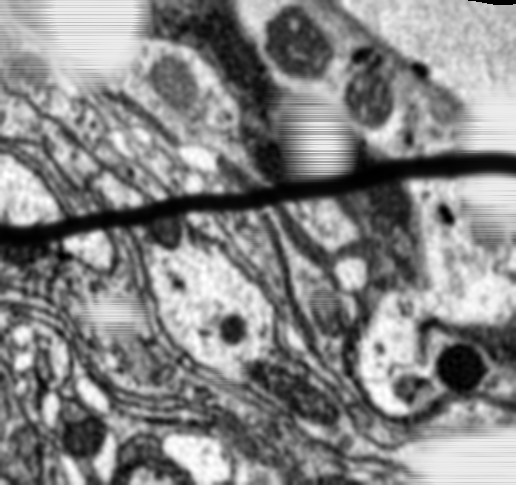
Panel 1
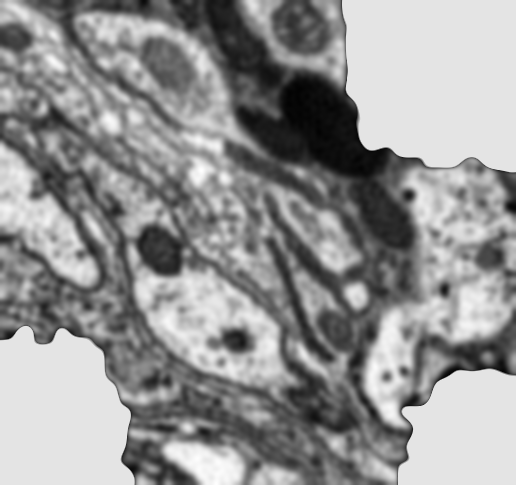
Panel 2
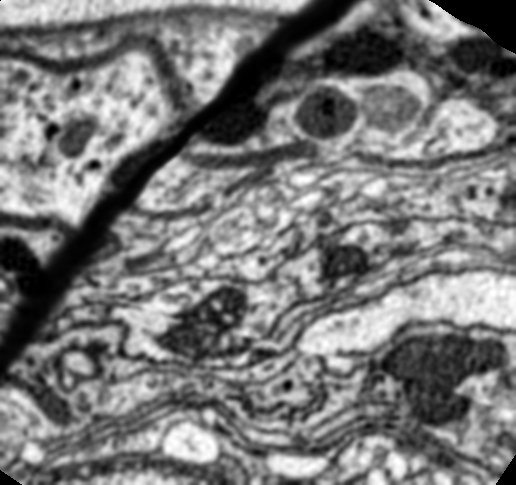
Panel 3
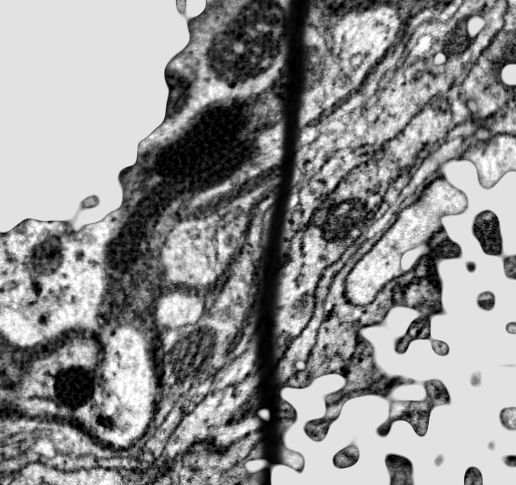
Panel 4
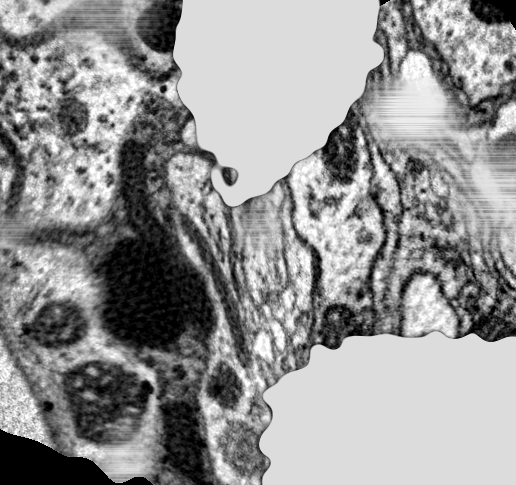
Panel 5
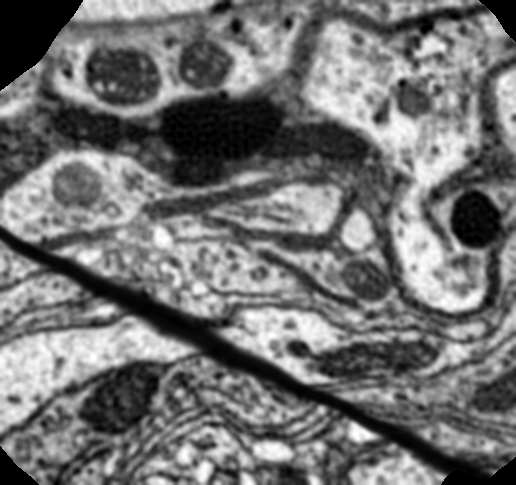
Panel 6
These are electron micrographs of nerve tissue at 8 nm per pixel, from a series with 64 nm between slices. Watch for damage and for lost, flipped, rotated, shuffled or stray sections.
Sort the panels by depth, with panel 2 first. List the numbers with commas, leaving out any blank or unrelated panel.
2, 1, 6, 5, 4, 3

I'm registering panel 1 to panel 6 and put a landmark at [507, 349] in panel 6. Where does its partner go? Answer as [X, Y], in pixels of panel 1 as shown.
[383, 467]

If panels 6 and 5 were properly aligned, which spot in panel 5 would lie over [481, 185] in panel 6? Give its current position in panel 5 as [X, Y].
[129, 24]

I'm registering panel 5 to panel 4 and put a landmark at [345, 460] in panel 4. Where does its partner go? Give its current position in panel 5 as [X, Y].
[475, 121]

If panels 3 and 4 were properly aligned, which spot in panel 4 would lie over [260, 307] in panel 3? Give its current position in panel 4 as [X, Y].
[291, 292]

